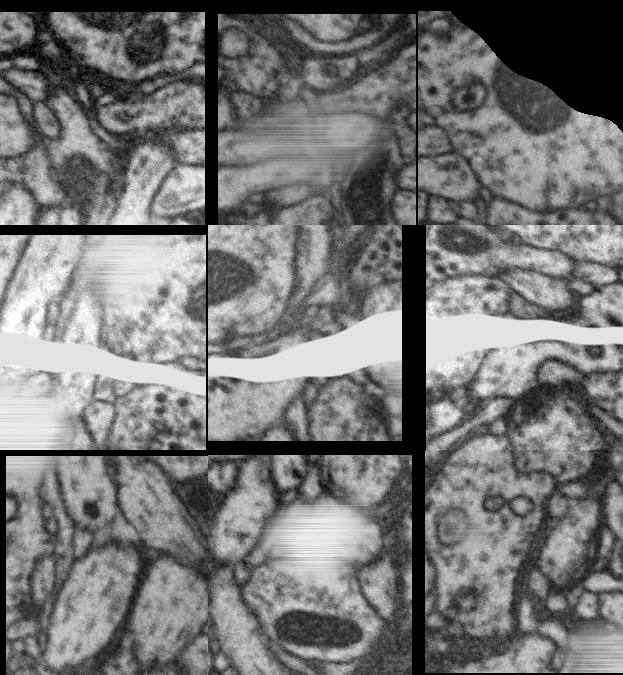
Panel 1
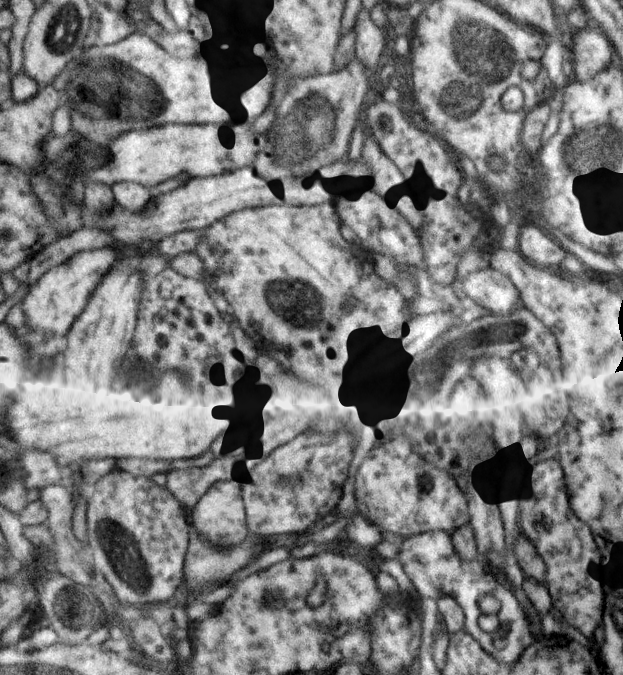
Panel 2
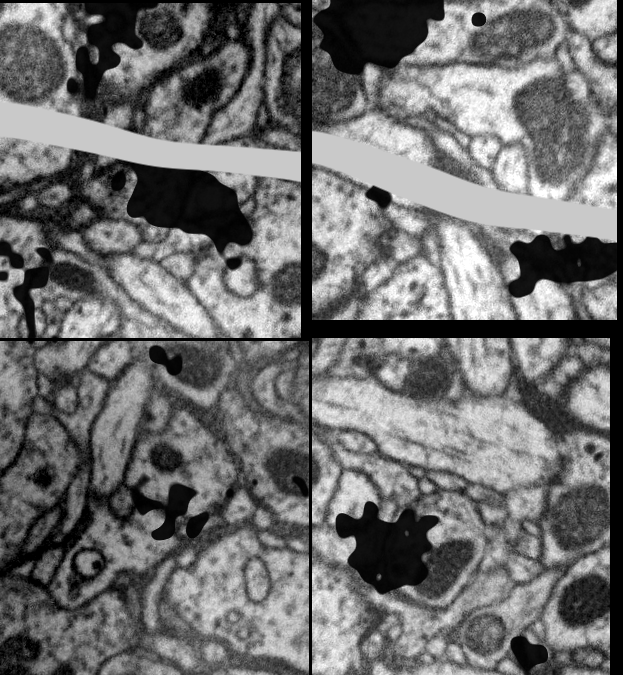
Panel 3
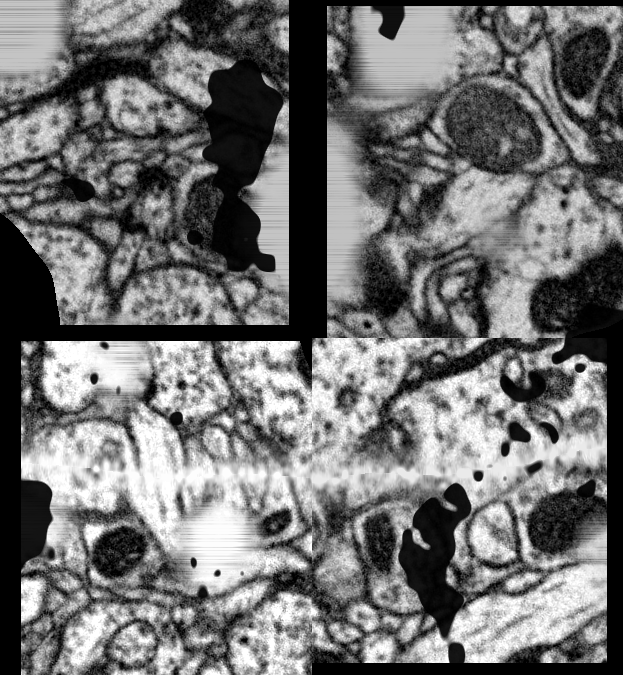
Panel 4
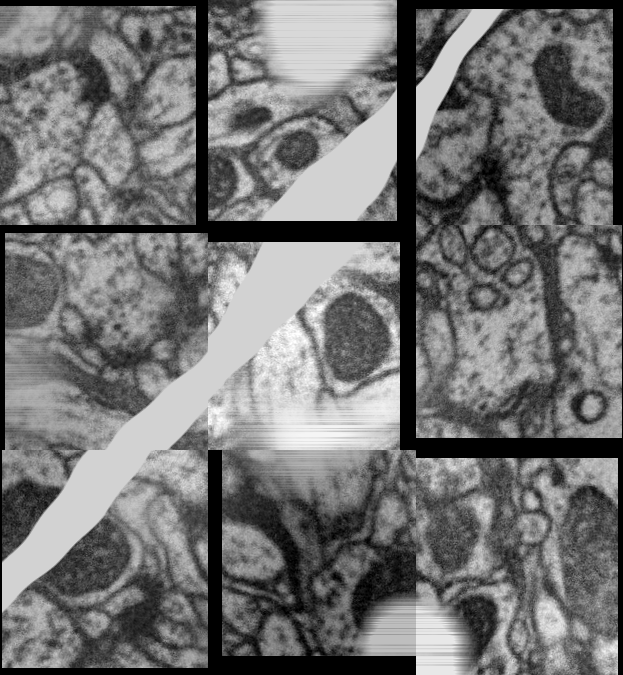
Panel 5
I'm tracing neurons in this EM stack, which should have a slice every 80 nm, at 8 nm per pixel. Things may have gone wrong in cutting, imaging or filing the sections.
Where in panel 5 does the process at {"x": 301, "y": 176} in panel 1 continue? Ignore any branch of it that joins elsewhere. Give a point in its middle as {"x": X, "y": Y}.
{"x": 53, "y": 206}

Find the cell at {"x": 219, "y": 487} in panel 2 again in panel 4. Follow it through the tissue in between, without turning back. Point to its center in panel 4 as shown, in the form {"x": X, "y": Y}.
{"x": 492, "y": 535}

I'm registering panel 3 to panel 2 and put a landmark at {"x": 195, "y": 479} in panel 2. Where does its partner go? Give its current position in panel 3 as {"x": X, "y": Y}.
{"x": 386, "y": 478}

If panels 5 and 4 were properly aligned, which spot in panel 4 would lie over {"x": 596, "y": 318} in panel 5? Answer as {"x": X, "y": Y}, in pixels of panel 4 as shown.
{"x": 421, "y": 341}

